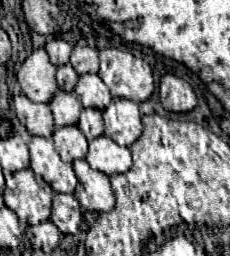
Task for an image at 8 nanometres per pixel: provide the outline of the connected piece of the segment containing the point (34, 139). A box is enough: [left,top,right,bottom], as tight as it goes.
[31,136,77,194]

